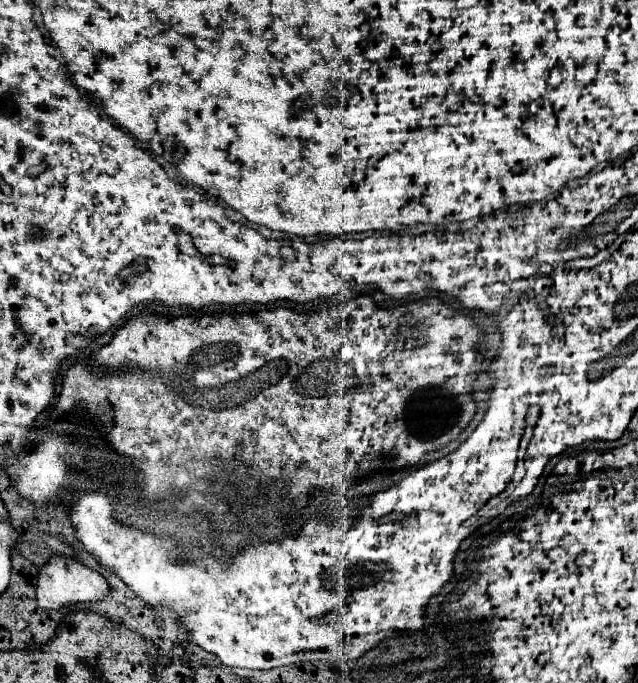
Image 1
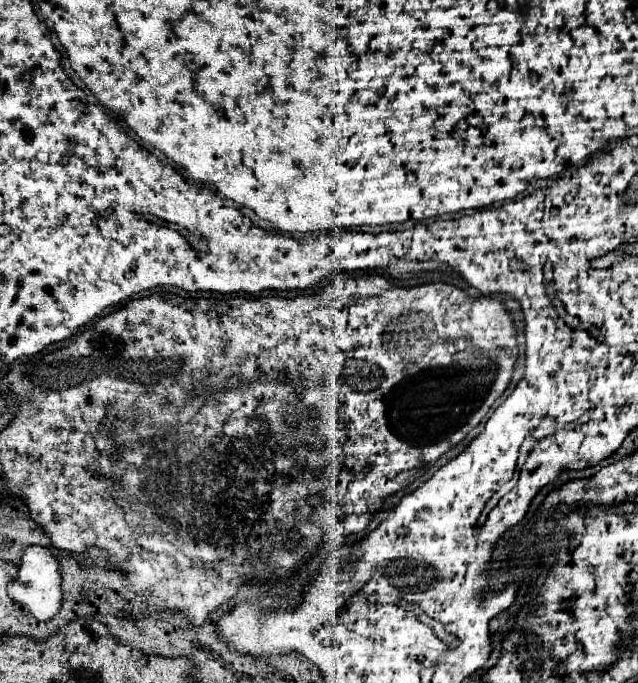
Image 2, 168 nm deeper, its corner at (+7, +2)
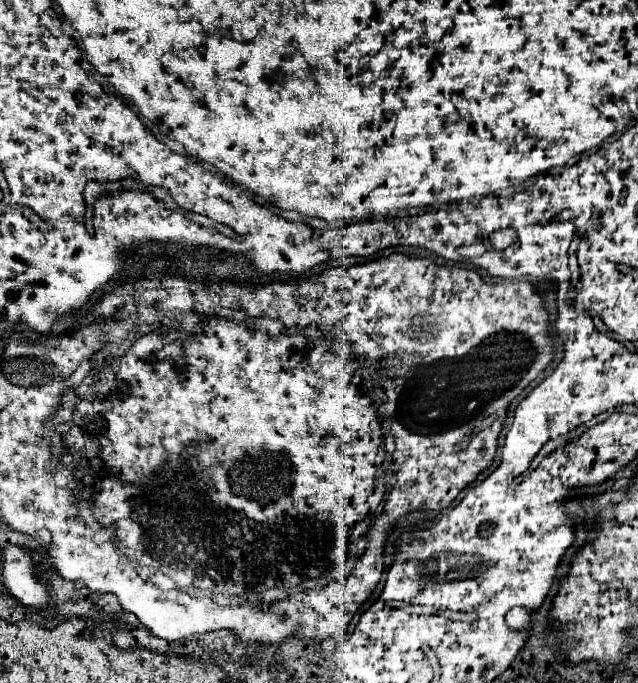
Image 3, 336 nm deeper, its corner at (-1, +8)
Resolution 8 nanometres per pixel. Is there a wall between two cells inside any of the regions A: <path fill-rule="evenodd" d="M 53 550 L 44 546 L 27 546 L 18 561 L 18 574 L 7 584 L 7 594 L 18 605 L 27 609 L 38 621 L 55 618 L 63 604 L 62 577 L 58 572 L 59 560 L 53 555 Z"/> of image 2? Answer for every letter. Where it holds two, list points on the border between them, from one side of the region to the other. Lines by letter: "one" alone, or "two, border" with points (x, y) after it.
A: one

